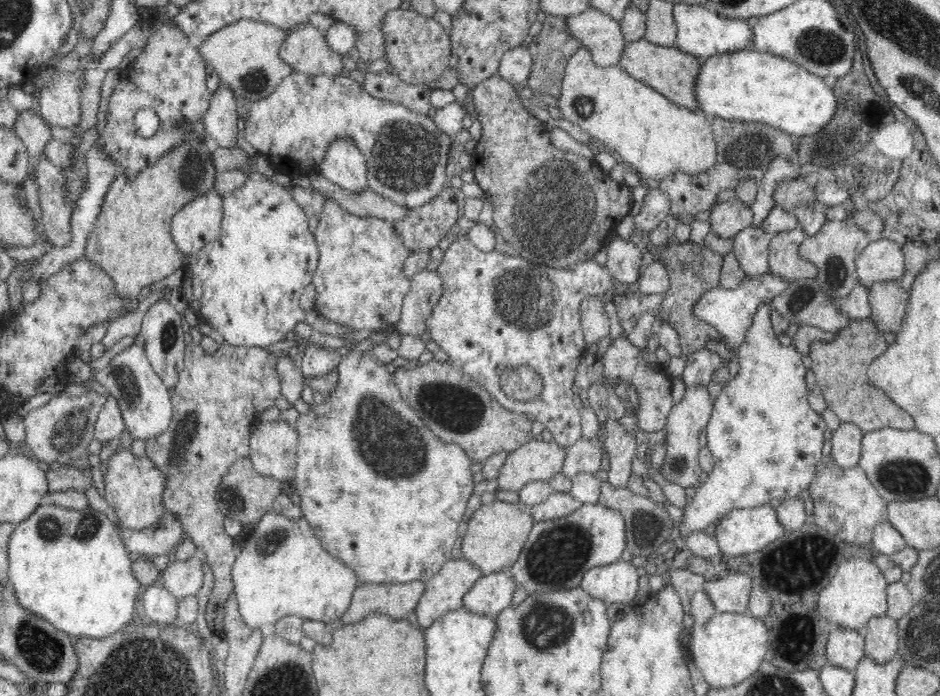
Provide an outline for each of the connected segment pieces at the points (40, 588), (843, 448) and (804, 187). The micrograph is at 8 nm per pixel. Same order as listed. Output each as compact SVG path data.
M53 503L48 506L41 505L34 514L30 516L30 518L24 520L22 523L19 523L14 528L14 532L9 541L7 553L9 564L9 584L11 588L14 589L14 593L16 593L18 603L20 603L20 605L31 614L44 618L49 624L54 626L54 629L68 633L68 635L73 638L78 638L79 636L94 637L97 639L106 638L116 633L127 624L130 624L137 615L140 607L140 595L143 592L144 587L132 573L133 562L130 560L129 553L130 552L123 544L123 538L121 538L121 534L118 532L118 529L113 526L113 523L108 519L108 516L100 510L88 508L80 511L78 509L67 509Z
M841 422L833 432L830 456L842 469L850 469L858 465L860 448L862 448L861 427L854 423Z
M802 178L783 180L774 190L773 199L775 206L780 205L782 209L792 212L796 207L817 205L814 186L809 186Z

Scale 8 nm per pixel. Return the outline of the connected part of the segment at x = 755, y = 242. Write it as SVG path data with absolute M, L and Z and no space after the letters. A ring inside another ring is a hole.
M752 225L732 237L732 252L736 255L738 265L746 273L746 278L768 272L768 246L771 238L770 233Z

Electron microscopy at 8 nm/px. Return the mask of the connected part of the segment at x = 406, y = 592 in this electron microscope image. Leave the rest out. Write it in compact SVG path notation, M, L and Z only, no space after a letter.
M423 581L382 584L360 582L352 594L348 611L340 621L347 625L375 614L388 615L394 620L404 619L414 612L424 590Z

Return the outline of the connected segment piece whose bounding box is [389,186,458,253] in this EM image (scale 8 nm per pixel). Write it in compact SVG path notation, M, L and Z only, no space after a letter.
M444 186L428 203L409 209L404 219L391 222L390 231L402 237L409 252L428 251L438 246L446 232L456 224L458 202L454 192L452 186Z

